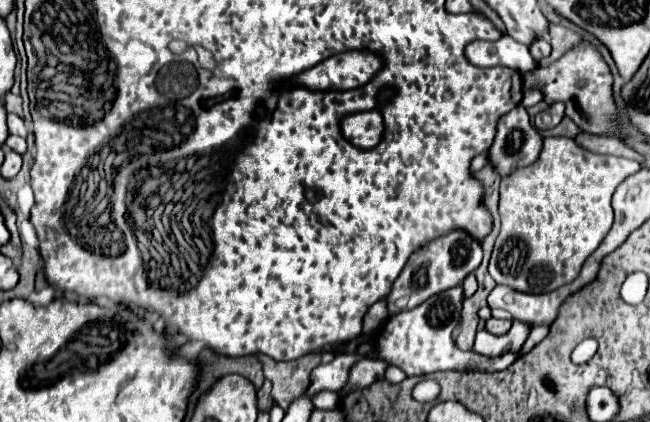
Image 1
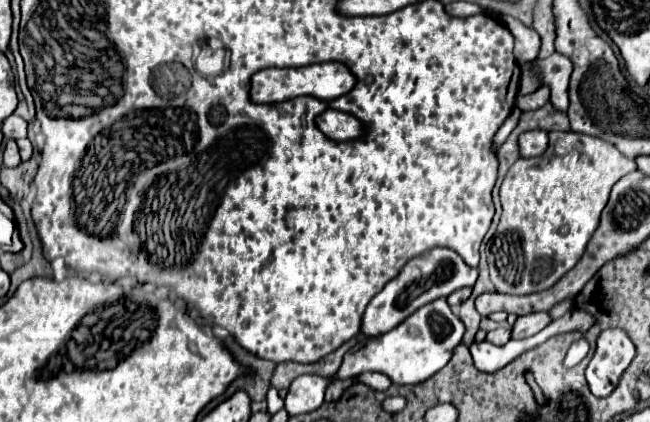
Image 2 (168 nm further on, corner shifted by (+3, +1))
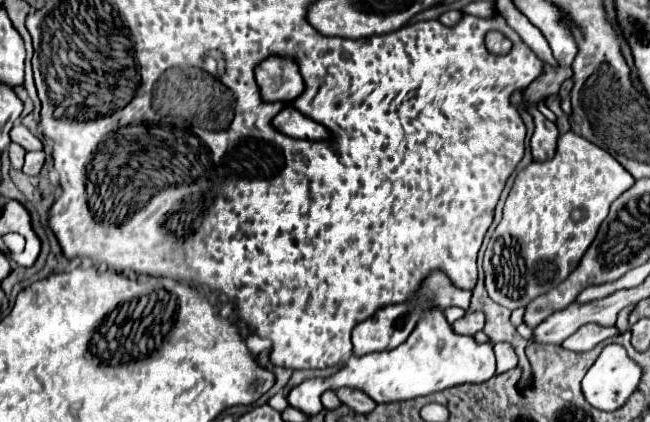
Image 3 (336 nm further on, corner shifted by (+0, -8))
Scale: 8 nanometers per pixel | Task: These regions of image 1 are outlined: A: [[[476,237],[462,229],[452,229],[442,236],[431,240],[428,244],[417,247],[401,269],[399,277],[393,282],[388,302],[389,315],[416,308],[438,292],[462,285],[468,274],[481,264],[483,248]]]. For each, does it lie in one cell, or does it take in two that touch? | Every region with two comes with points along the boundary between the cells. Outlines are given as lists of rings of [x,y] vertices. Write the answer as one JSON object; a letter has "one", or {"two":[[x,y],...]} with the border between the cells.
{"A":"one"}

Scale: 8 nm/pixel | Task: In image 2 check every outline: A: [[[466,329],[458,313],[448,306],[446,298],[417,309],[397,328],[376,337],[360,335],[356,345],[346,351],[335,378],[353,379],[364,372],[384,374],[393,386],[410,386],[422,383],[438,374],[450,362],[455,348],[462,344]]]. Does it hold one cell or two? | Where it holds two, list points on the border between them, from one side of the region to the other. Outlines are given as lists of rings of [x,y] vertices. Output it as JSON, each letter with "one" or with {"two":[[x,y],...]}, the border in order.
{"A":"one"}

